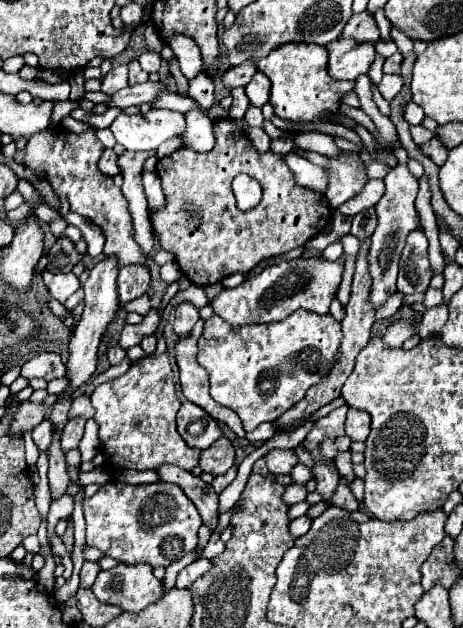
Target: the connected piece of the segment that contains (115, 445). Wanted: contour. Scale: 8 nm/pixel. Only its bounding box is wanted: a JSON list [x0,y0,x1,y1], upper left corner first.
[91,350,201,470]

